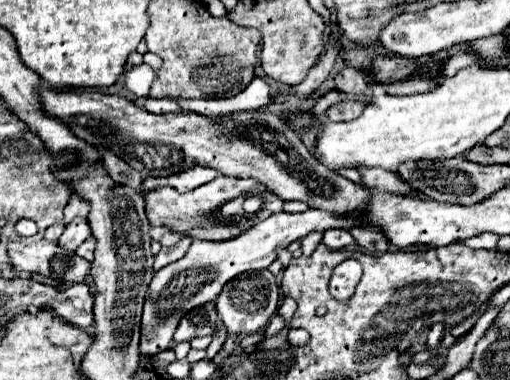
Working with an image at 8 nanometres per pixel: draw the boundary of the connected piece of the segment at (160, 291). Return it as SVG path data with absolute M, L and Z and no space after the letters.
M311 209L309 213L281 211L229 241L193 239L189 253L183 259L157 271L149 285L149 293L145 297L145 307L143 307L143 321L141 321L141 343L139 343L141 355L155 357L157 353L169 349L169 345L173 343L173 333L179 321L183 319L183 315L197 305L215 301L223 285L233 277L237 277L239 273L267 269L275 261L279 249L287 247L297 239L303 239L311 231L327 231L335 227L347 229L351 225L359 225L359 211L355 211L353 215L355 219L349 219L339 213L317 211L317 209Z

